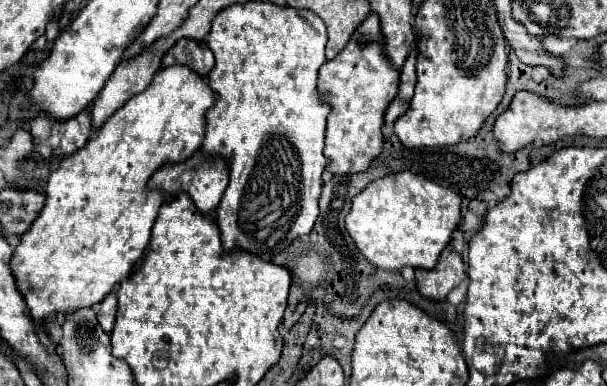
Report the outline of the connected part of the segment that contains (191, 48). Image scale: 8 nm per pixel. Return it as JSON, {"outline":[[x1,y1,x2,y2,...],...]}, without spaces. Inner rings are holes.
{"outline":[[181,39,163,57,161,67,169,67,169,65,185,65,191,71,199,73,201,77,207,77,215,65,215,61,213,61,213,53,205,41]]}

